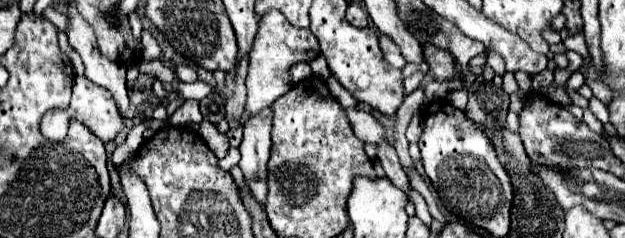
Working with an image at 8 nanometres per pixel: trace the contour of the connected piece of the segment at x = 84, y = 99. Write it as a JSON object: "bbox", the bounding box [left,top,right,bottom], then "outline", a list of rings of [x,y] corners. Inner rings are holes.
{"bbox":[68,77,122,141],"outline":[[[86,77],[74,81],[68,115],[84,123],[102,141],[114,139],[122,129],[122,117],[110,91],[94,85]]]}

